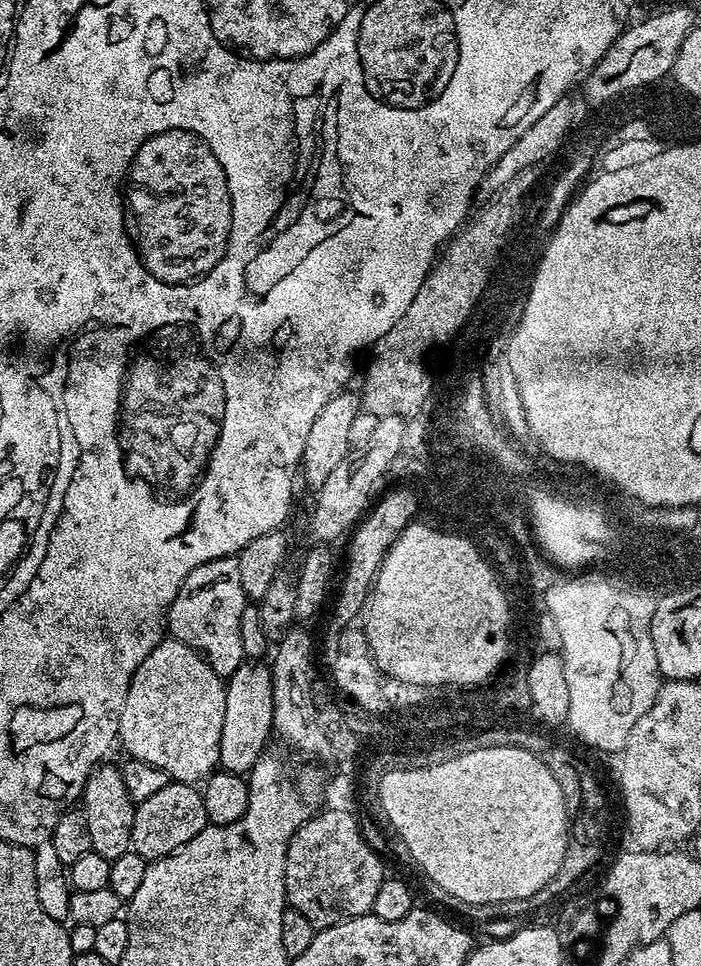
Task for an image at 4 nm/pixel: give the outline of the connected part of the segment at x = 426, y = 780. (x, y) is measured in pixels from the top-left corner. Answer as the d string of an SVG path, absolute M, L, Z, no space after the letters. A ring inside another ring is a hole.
M519 746L512 750L499 748L496 752L476 752L476 756L464 756L464 760L452 760L452 764L444 764L444 768L432 768L432 772L396 772L394 776L388 776L388 781L384 782L383 787L384 805L392 811L392 821L394 821L392 832L396 836L400 835L401 842L408 847L408 852L416 859L417 866L446 895L460 900L461 905L485 904L486 902L497 904L503 900L530 898L530 894L542 890L542 886L546 886L546 882L554 878L567 854L570 839L570 805L564 799L552 771L537 758L535 752L527 752Z

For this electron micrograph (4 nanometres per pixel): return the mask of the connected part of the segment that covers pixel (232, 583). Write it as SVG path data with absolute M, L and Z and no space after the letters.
M223 556L221 560L211 560L204 565L212 568L212 570L204 572L208 576L206 582L196 580L194 570L190 570L190 574L182 582L174 602L168 607L166 628L171 639L180 640L195 652L199 652L208 661L214 674L227 678L236 673L246 660L240 633L242 610L246 597L242 590L242 580L238 578L238 562L235 558Z

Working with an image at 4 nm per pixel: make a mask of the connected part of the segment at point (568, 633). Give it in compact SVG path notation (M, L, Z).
M536 557L530 558L530 561L525 560L524 565L520 566L520 570L524 570L524 577L529 576L536 590L542 592L547 615L554 618L558 634L562 637L560 653L570 695L567 727L582 743L592 748L602 752L623 751L634 723L649 712L662 683L661 674L657 670L657 654L650 634L652 623L648 621L648 618L651 618L652 606L642 596L616 588L612 582L608 582L602 576L568 580L564 573L548 570L548 568L539 569Z

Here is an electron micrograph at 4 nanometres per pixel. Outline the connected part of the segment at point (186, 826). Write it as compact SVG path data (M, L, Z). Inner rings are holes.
M170 782L166 786L162 786L162 790L158 790L158 794L153 794L151 798L146 798L136 804L131 851L137 852L138 855L149 862L160 860L162 857L170 855L174 850L186 846L186 842L190 842L190 838L202 834L202 830L207 828L208 825L208 815L206 814L201 789L191 784Z

